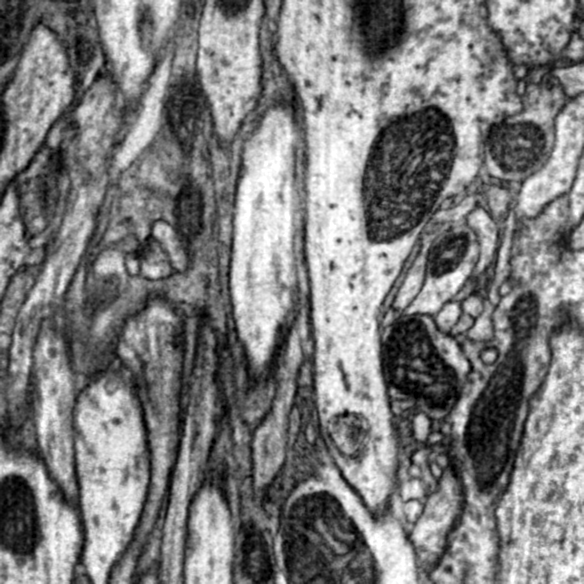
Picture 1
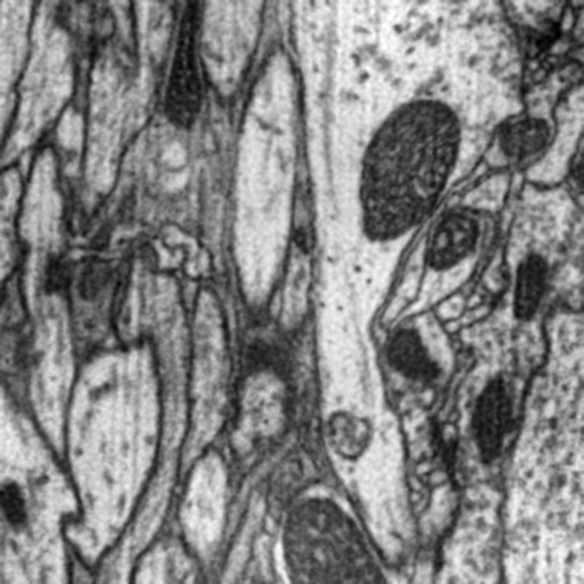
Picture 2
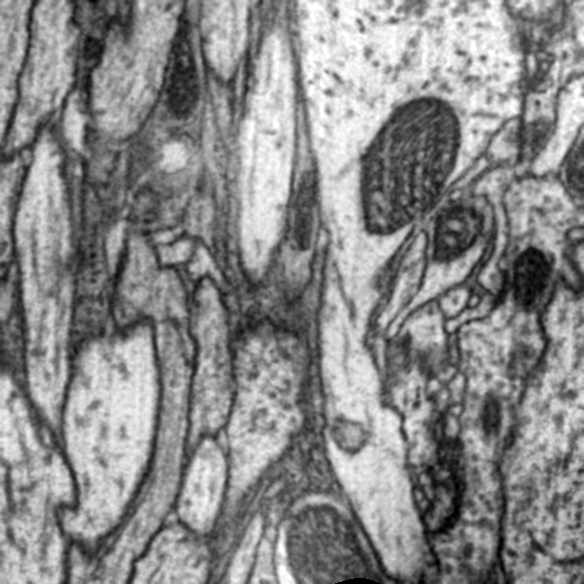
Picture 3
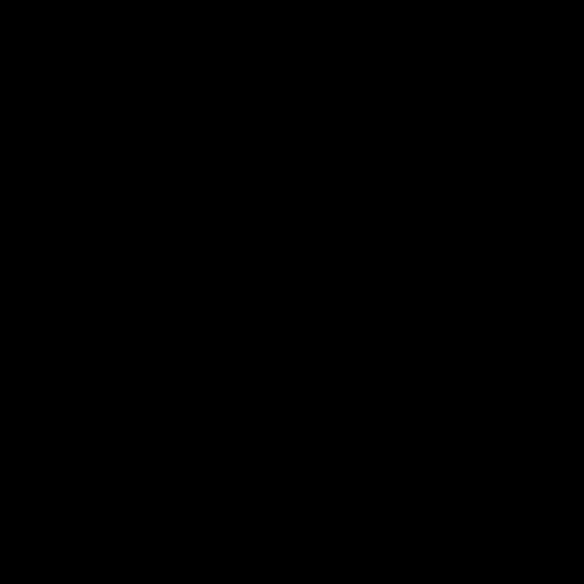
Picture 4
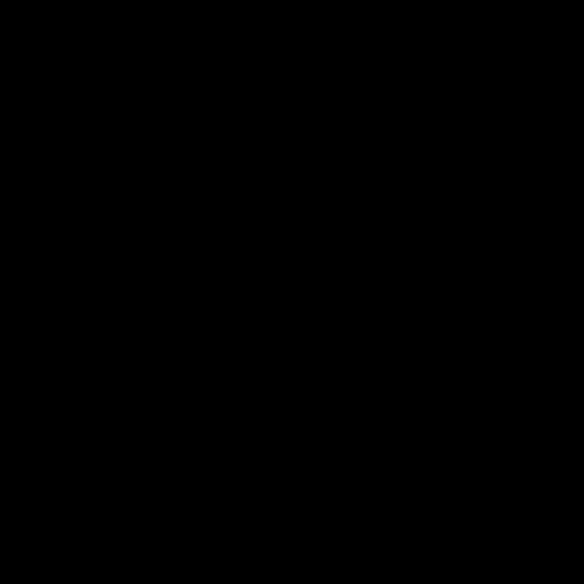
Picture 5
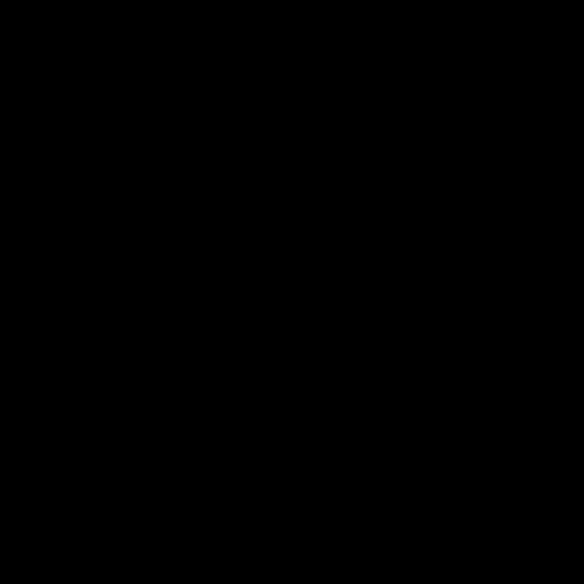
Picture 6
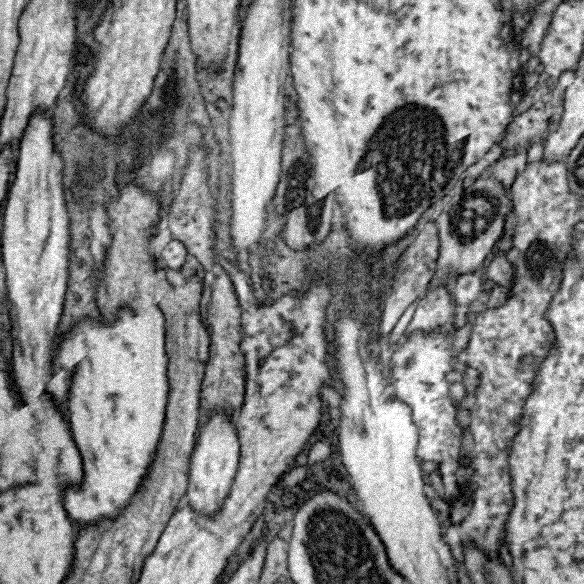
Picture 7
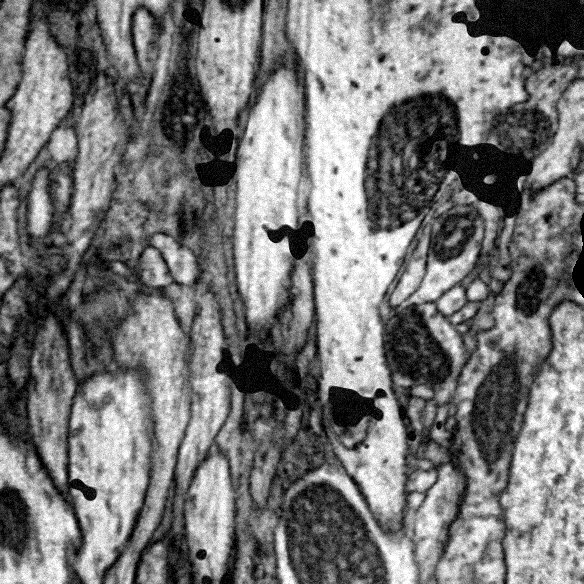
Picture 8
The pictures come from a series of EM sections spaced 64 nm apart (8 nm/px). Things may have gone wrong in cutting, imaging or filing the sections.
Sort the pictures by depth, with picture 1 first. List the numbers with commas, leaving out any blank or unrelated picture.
1, 8, 2, 3, 7

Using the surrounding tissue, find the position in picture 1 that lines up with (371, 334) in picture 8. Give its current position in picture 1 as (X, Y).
(368, 346)

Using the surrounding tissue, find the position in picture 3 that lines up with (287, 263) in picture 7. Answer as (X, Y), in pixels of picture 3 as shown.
(276, 269)

